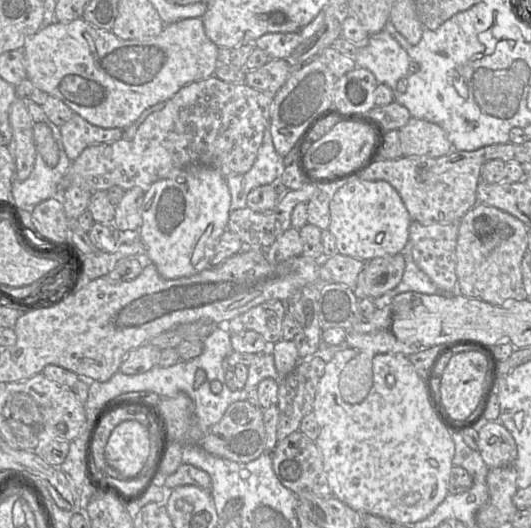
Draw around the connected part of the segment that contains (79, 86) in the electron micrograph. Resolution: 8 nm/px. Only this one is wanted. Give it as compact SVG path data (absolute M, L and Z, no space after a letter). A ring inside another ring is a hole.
M81 17L69 23L53 22L42 27L24 46L27 78L41 91L64 102L74 113L100 128L124 129L148 108L167 102L184 86L215 73L219 47L206 35L201 18L165 24L162 32L142 40L123 40L97 28Z

